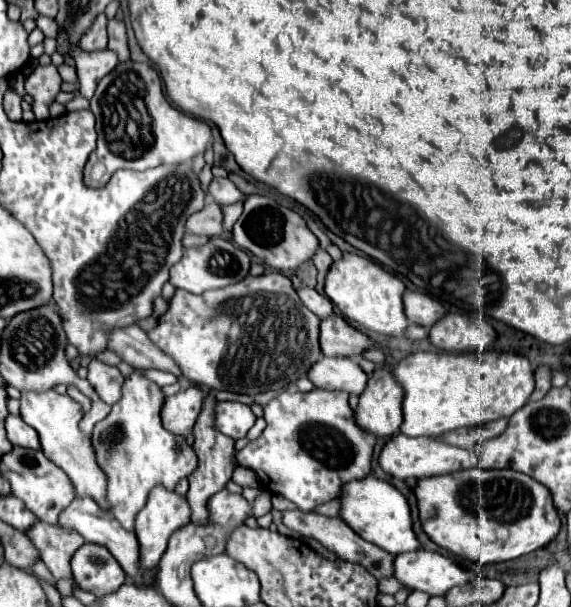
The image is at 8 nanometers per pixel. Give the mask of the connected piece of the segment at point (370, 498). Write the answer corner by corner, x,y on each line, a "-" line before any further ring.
364,477
362,481
350,481
342,489
342,519
366,541
378,545
380,549
388,551
390,555
400,555
406,551
420,549
420,541
412,529
412,515
408,499
388,481
376,477

